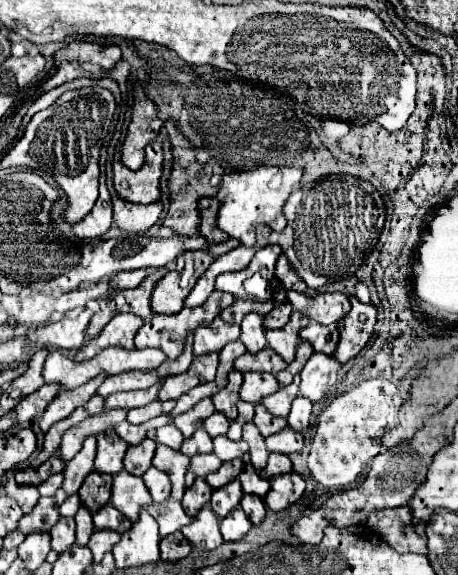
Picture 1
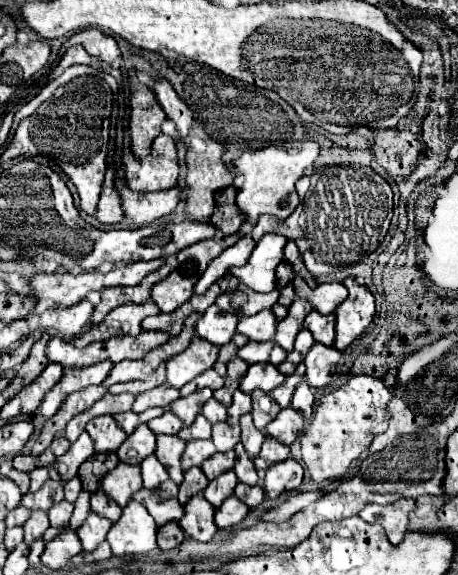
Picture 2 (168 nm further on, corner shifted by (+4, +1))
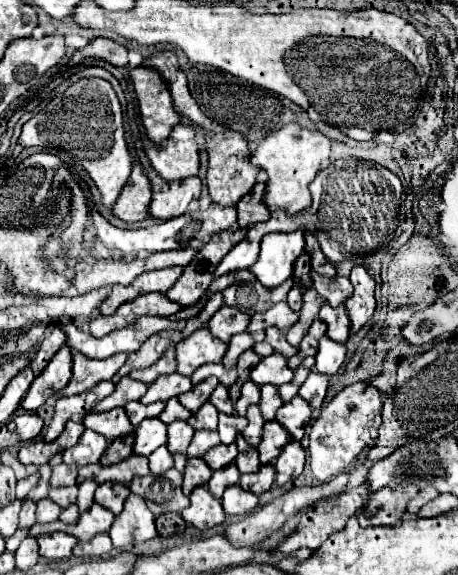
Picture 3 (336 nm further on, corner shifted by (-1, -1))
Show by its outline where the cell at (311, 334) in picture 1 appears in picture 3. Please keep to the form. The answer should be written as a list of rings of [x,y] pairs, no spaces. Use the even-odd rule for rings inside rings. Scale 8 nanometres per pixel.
[[[324,303],[320,309],[320,319],[328,325],[326,335],[330,339],[334,339],[338,343],[346,343],[346,339],[350,335],[350,319],[348,319],[344,305],[330,307],[328,303]]]

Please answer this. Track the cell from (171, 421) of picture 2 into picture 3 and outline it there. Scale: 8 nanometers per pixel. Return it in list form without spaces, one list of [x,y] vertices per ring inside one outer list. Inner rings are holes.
[[[172,397],[168,403],[166,403],[166,409],[158,415],[158,419],[162,421],[162,423],[172,423],[172,421],[178,421],[178,419],[182,419],[182,421],[186,421],[188,417],[190,417],[192,413],[184,407],[184,405],[180,405],[180,401],[176,399],[176,397]]]

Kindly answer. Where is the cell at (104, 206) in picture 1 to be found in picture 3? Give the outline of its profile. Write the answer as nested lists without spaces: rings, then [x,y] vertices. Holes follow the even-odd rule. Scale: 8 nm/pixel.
[[[136,161],[134,171],[122,189],[116,205],[114,205],[114,215],[120,217],[126,223],[136,223],[144,221],[148,217],[148,207],[152,199],[152,185],[150,179],[144,175],[142,165]]]

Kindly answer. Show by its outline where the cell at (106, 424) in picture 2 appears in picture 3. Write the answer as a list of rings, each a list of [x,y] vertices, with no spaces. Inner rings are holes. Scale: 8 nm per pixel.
[[[124,407],[110,409],[108,413],[88,413],[82,423],[92,431],[102,433],[108,441],[114,441],[116,437],[120,437],[120,433],[132,433],[134,431],[132,423],[128,421]]]

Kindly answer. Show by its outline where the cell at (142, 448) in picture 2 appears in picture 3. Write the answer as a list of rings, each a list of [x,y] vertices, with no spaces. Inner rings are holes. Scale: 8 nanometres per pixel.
[[[154,417],[154,419],[144,419],[136,427],[136,443],[134,443],[134,453],[148,457],[156,447],[166,443],[166,425]]]

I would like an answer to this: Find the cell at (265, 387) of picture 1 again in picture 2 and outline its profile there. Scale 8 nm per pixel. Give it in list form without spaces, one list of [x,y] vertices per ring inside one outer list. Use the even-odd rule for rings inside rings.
[[[255,363],[255,365],[251,365],[247,369],[239,389],[243,393],[251,393],[255,389],[261,389],[261,391],[269,393],[275,387],[279,387],[283,381],[285,381],[285,377],[277,371],[275,365],[271,365],[271,363]]]

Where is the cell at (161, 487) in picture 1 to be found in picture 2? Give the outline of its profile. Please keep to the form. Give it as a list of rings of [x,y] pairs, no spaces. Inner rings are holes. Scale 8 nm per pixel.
[[[149,455],[141,463],[141,475],[143,475],[143,487],[145,489],[157,489],[163,481],[169,479],[167,469],[157,461],[155,455]]]

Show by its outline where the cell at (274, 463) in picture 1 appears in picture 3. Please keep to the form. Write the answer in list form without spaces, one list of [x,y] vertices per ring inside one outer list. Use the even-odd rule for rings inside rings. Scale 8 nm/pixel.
[[[266,421],[264,435],[262,435],[262,441],[258,445],[260,463],[276,461],[276,457],[280,455],[280,451],[284,449],[284,445],[288,441],[290,441],[290,435],[288,435],[288,431],[282,429],[282,425],[278,421]]]

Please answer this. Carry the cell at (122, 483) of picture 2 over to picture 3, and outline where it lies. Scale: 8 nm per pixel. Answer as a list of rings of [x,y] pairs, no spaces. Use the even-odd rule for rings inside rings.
[[[130,455],[128,459],[116,463],[116,465],[84,465],[80,467],[80,477],[82,479],[94,479],[96,483],[104,483],[104,481],[120,481],[124,485],[128,485],[128,481],[134,475],[146,475],[148,469],[148,459],[142,455]]]

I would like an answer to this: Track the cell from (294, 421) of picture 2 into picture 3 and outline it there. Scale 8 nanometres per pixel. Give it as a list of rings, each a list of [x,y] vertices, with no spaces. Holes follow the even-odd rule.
[[[300,395],[292,397],[288,403],[284,403],[278,411],[276,411],[276,421],[292,435],[292,439],[300,441],[304,437],[304,431],[310,423],[312,417],[312,407],[308,405],[308,401],[304,401]]]

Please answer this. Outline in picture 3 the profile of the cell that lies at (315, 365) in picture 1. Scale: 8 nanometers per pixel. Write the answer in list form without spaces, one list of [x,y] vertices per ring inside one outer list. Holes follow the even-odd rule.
[[[326,335],[320,339],[320,349],[316,353],[316,369],[324,375],[334,375],[346,357],[346,345],[328,339]]]

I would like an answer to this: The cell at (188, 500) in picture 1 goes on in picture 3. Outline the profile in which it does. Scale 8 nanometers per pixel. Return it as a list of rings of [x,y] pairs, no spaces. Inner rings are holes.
[[[192,457],[192,459],[188,459],[188,463],[186,463],[182,491],[184,491],[186,495],[190,495],[194,487],[198,487],[198,485],[206,485],[210,477],[212,477],[212,469],[204,463],[204,459],[200,459],[200,457]]]

